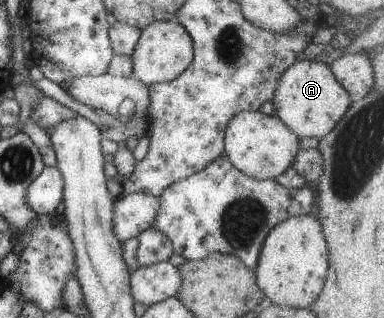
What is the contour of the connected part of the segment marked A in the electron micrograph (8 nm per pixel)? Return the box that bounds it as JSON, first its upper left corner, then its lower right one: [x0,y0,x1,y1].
[272,58,353,139]

